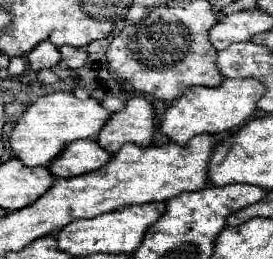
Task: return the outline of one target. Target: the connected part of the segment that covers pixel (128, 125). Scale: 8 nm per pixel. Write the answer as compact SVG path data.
M133 96L125 102L121 112L109 116L97 136L97 144L107 152L115 154L123 144L131 142L137 146L149 146L155 132L155 112L149 100Z

